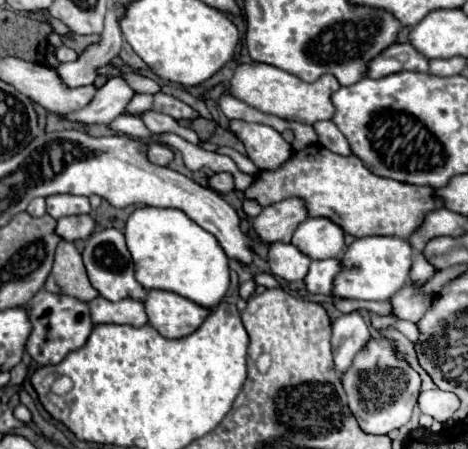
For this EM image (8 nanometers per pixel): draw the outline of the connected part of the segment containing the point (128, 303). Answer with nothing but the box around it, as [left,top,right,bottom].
[87,297,147,327]

